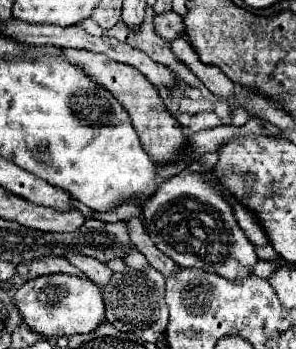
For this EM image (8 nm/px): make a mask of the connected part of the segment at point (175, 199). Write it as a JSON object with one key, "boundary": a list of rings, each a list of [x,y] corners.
{"boundary":[[[174,175],[142,203],[144,229],[156,247],[180,267],[198,267],[226,279],[246,277],[258,257],[254,253],[254,245],[238,225],[232,205],[222,197],[222,191],[214,185],[210,175]]]}

